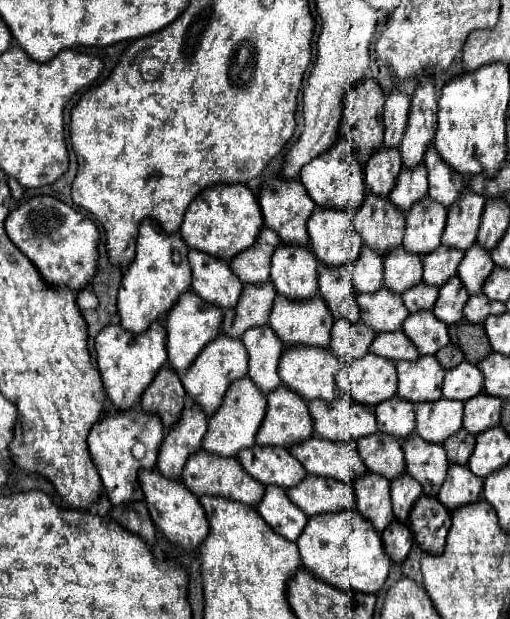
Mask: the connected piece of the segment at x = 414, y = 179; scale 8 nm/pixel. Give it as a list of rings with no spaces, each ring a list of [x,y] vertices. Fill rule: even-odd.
[[[420,164],[416,170],[400,170],[400,182],[396,182],[396,190],[392,190],[392,204],[396,204],[402,212],[406,212],[412,204],[416,204],[422,196],[428,194],[426,166]]]

